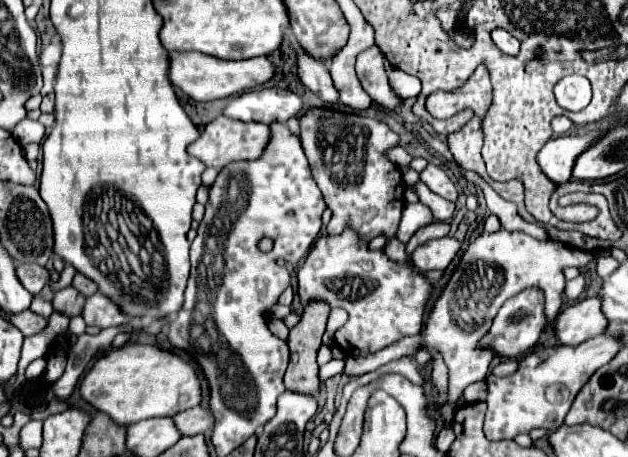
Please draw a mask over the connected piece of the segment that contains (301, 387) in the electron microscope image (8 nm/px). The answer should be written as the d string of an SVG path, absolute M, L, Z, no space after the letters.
M308 304L304 308L304 314L300 318L300 322L290 330L288 336L288 346L290 346L290 364L288 370L284 374L284 386L290 392L298 392L298 394L310 394L316 396L320 392L320 378L318 378L318 348L322 344L322 334L326 328L326 318L330 314L328 304Z

